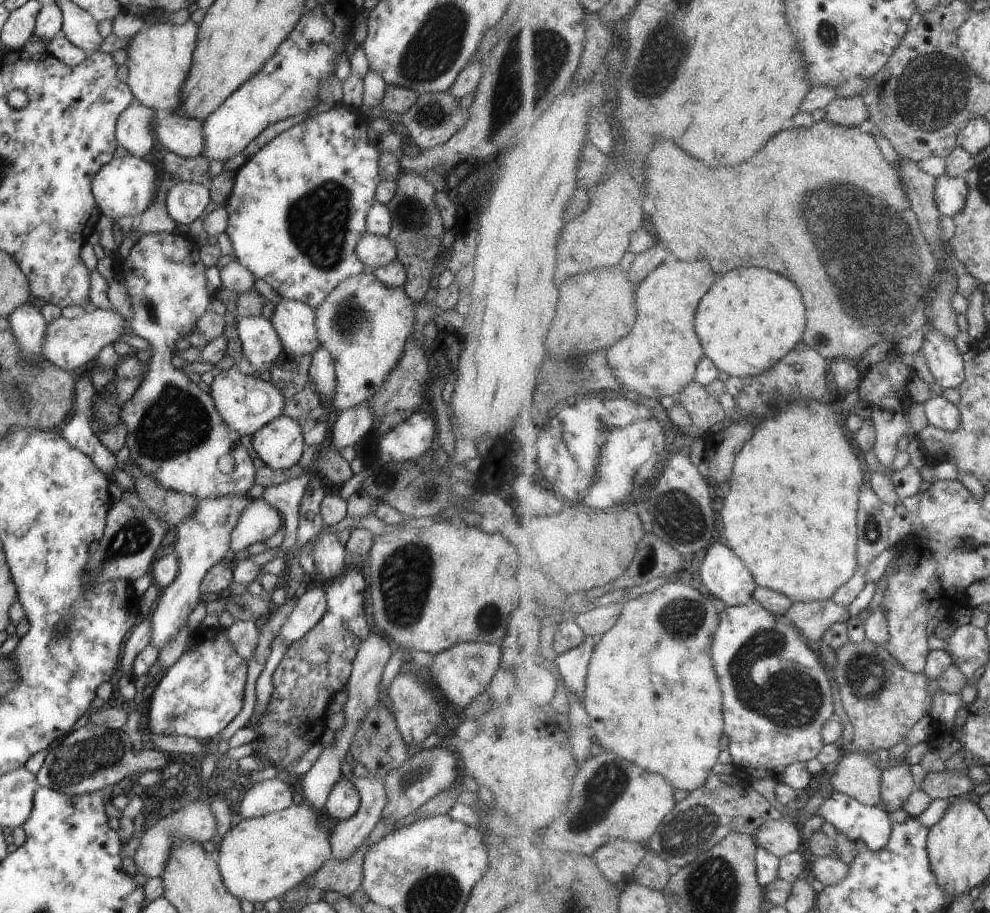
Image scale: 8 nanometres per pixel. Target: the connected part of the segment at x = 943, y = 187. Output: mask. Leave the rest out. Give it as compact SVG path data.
M948 172L938 177L935 198L943 215L957 216L966 208L969 193L968 182L965 178L953 177Z

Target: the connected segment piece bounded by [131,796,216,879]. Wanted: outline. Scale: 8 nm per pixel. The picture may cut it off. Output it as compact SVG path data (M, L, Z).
M203 796L176 812L171 812L159 818L151 826L147 827L141 834L137 842L137 848L131 856L137 872L145 875L146 878L159 877L165 866L169 851L172 850L173 843L179 843L181 839L191 839L203 844L215 833L215 820L209 804L205 804Z

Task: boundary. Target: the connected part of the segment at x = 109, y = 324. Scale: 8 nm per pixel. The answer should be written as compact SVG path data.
M101 309L84 313L74 319L59 316L55 320L46 323L40 352L51 364L63 371L81 371L92 363L97 352L105 344L113 344L115 338L123 333L123 319L117 312L112 313Z

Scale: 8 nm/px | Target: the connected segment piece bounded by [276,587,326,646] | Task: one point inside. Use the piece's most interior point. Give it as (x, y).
(308, 608)

